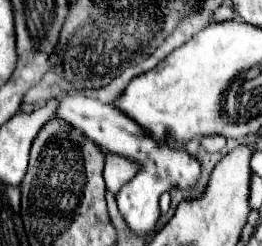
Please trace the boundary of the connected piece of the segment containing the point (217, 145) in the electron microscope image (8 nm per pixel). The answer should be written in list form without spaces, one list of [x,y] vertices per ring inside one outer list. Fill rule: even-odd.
[[[222,135],[205,136],[201,140],[203,148],[209,153],[220,152],[226,147],[227,140]]]

